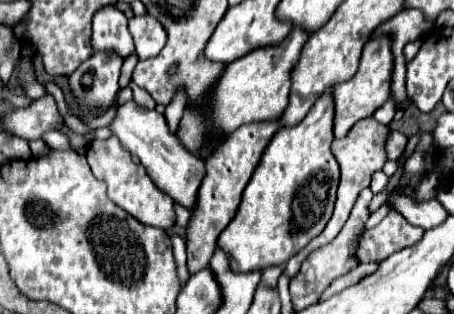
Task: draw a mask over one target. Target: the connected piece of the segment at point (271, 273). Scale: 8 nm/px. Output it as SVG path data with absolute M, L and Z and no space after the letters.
M285 265L280 266L272 266L272 268L266 268L266 270L262 270L262 278L260 278L260 284L262 286L268 286L268 290L274 290L276 288L276 280L278 280L278 276L282 274L282 270L284 270Z

